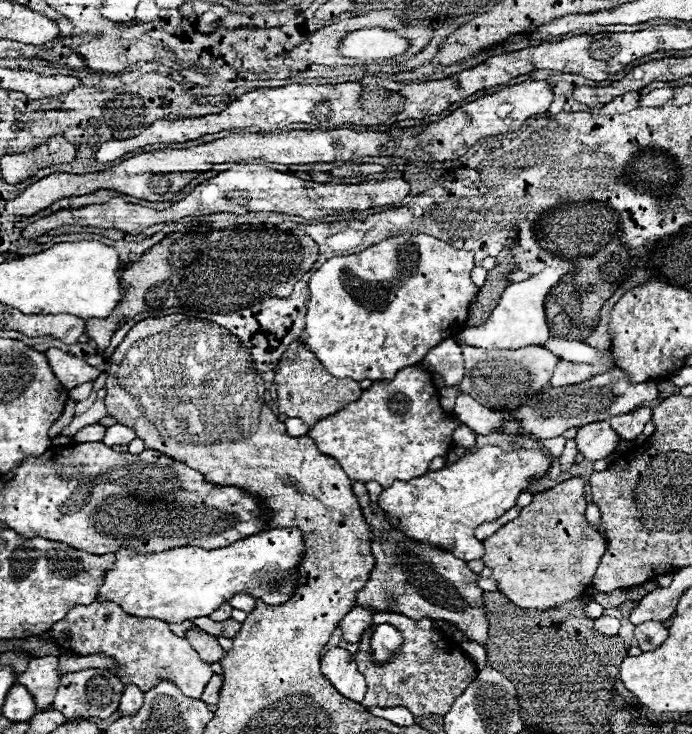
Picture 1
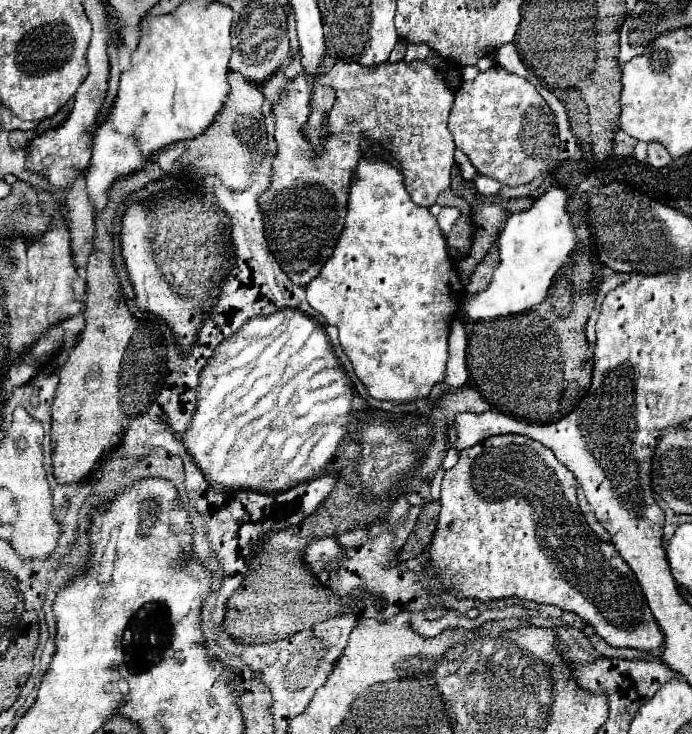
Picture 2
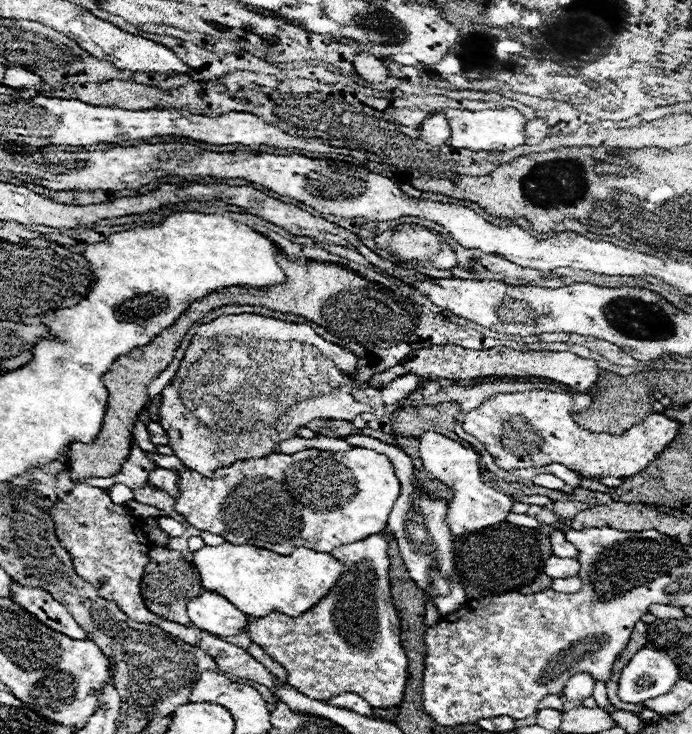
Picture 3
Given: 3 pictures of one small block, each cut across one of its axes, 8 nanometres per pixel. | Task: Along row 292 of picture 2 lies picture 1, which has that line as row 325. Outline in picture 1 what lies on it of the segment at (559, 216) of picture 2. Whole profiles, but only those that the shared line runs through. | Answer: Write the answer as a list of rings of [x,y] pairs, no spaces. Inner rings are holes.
[[[560,260],[558,264],[544,268],[540,274],[534,274],[524,282],[510,284],[504,290],[498,306],[488,316],[488,320],[476,328],[464,328],[460,334],[454,336],[454,340],[460,346],[474,346],[474,348],[486,348],[486,350],[494,350],[494,348],[514,350],[524,346],[542,346],[550,338],[550,330],[544,318],[544,298],[550,292],[550,288],[564,276],[564,272],[560,272],[558,266],[560,266]]]

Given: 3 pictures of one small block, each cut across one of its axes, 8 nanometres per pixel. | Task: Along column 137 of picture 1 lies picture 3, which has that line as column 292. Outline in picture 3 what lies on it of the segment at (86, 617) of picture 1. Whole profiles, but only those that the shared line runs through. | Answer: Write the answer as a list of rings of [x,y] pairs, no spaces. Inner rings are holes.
[[[374,534],[362,542],[338,546],[332,556],[344,566],[344,574],[338,584],[302,616],[278,618],[278,612],[270,612],[262,618],[252,618],[246,632],[252,642],[260,644],[276,662],[288,670],[288,684],[298,692],[326,702],[334,694],[354,692],[374,708],[392,708],[402,702],[406,686],[406,654],[400,644],[400,620],[392,604],[390,578],[388,578],[388,540],[384,534]]]

